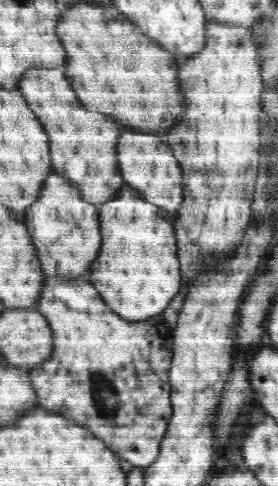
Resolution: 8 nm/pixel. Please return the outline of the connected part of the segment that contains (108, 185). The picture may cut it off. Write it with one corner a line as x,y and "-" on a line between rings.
63,67
57,69
31,70
25,73
17,91
22,92
27,105
34,111
50,137
50,160
53,171
65,177
65,162
70,159
85,159
87,174
77,184
77,189
85,200
100,205
111,201
126,186
121,169
118,168
117,148
120,137
125,131
110,117
89,111
78,100

